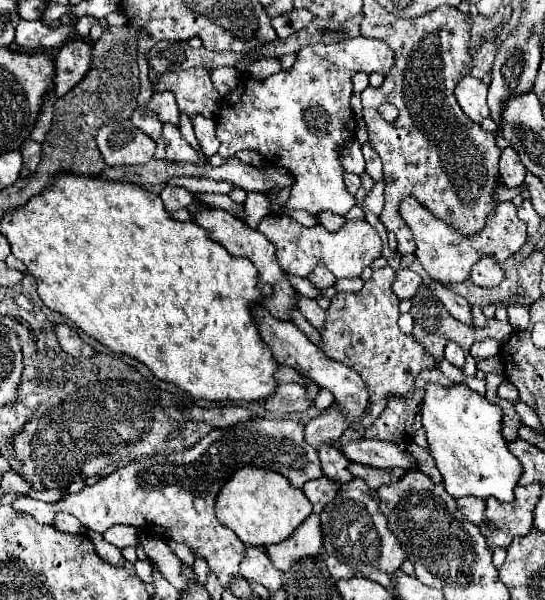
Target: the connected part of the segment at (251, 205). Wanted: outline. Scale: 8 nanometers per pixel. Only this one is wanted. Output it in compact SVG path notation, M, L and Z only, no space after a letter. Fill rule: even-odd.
M248 192L244 203L246 214L245 221L252 228L257 229L259 221L270 213L270 206L265 194Z

